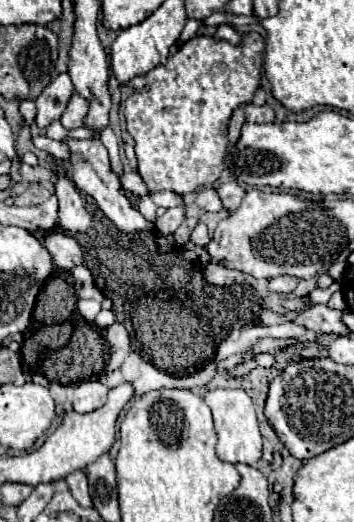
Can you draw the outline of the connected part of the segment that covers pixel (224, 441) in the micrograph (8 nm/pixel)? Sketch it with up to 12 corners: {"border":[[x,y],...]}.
{"border":[[210,390],[216,454],[256,466],[262,436],[244,390]]}

